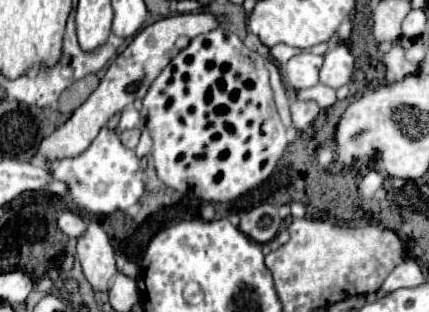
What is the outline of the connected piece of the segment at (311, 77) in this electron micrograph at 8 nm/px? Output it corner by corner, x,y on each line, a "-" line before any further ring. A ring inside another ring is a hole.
301,51
297,55
293,55
287,65
283,67
285,73
285,81
293,87
293,89
309,89
311,85
319,83
319,69
323,65
323,57
309,53
309,51

